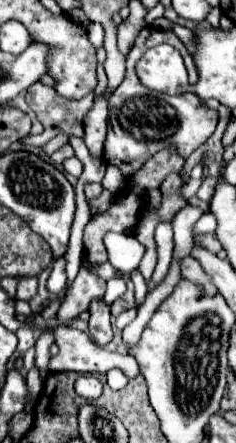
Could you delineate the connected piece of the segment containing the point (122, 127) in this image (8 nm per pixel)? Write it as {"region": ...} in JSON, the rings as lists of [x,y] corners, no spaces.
{"region":[[[151,26],[139,32],[139,36],[127,56],[125,80],[109,98],[109,120],[107,120],[109,128],[107,128],[105,150],[103,150],[103,160],[111,166],[117,166],[125,178],[131,178],[133,174],[137,174],[149,158],[153,158],[157,152],[161,152],[163,148],[167,148],[171,144],[181,148],[181,156],[187,158],[193,150],[197,150],[215,132],[215,126],[219,122],[217,110],[205,108],[203,100],[197,94],[181,94],[181,96],[159,94],[155,90],[145,88],[139,82],[135,64],[141,60],[143,52],[147,52],[149,48],[153,48],[157,44],[171,44],[173,48],[177,48],[185,60],[185,66],[189,72],[189,82],[197,84],[197,80],[199,80],[199,72],[197,72],[193,58],[189,56],[183,42],[173,32],[157,30]]]}

